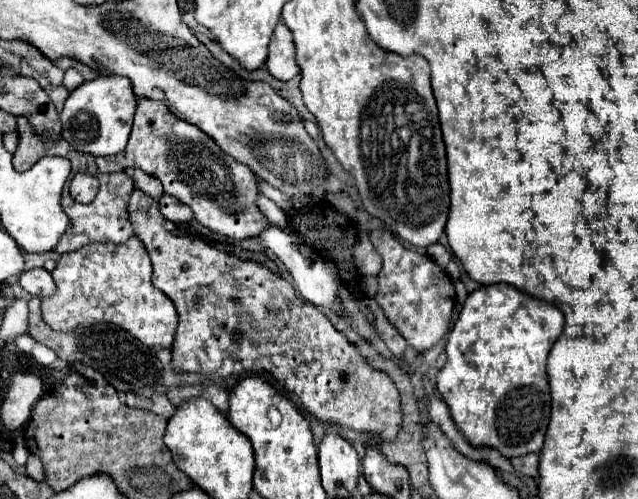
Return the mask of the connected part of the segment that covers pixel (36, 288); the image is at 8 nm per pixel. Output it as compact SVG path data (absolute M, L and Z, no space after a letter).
M30 269L20 275L20 285L24 291L28 291L34 297L52 295L54 291L54 279L46 269Z

